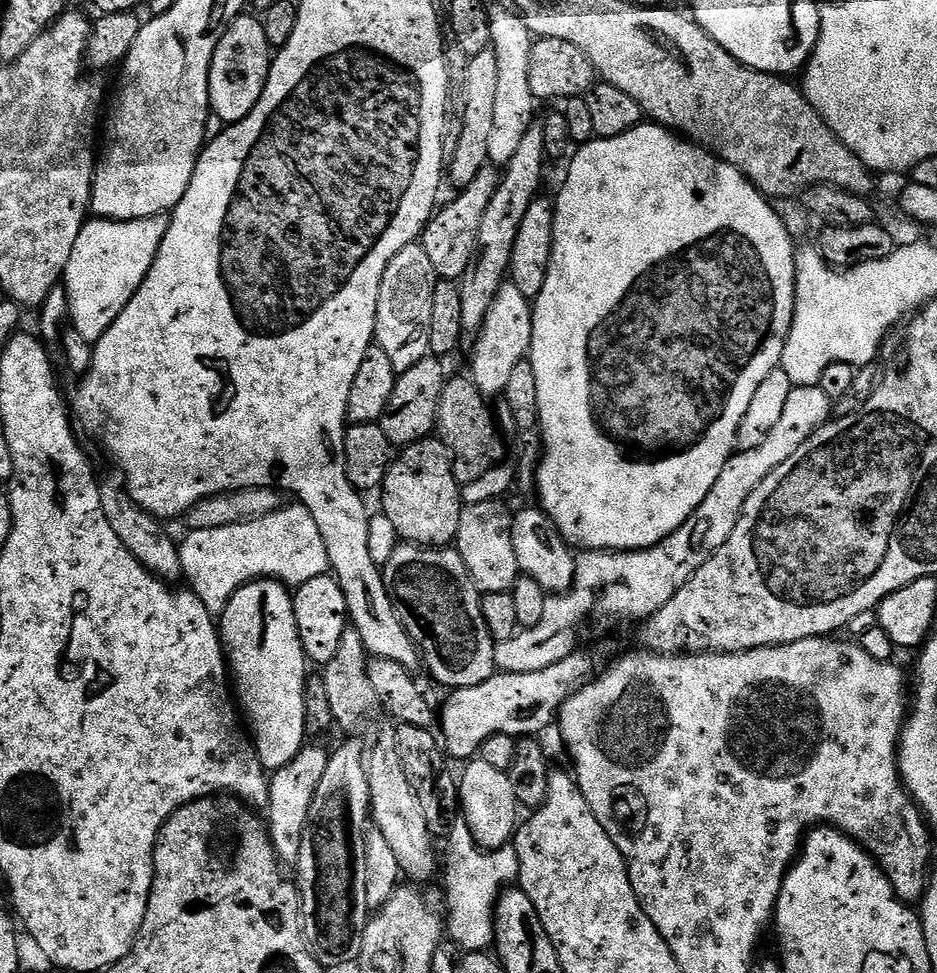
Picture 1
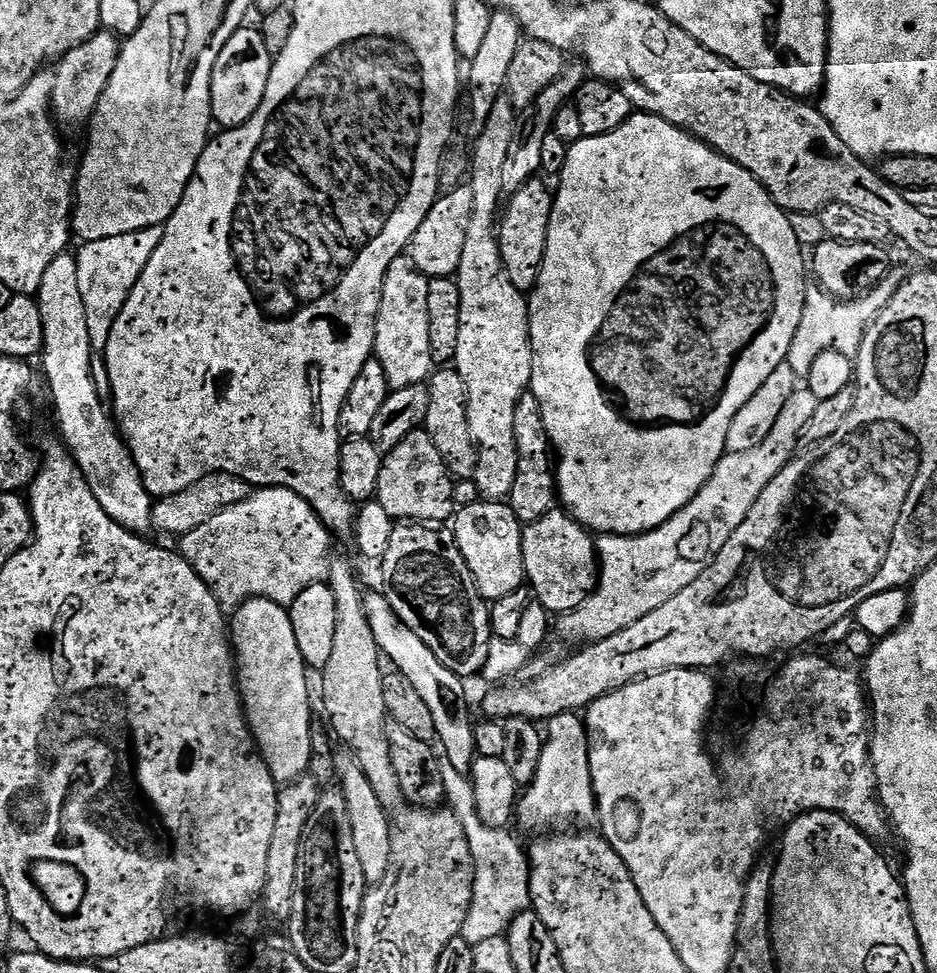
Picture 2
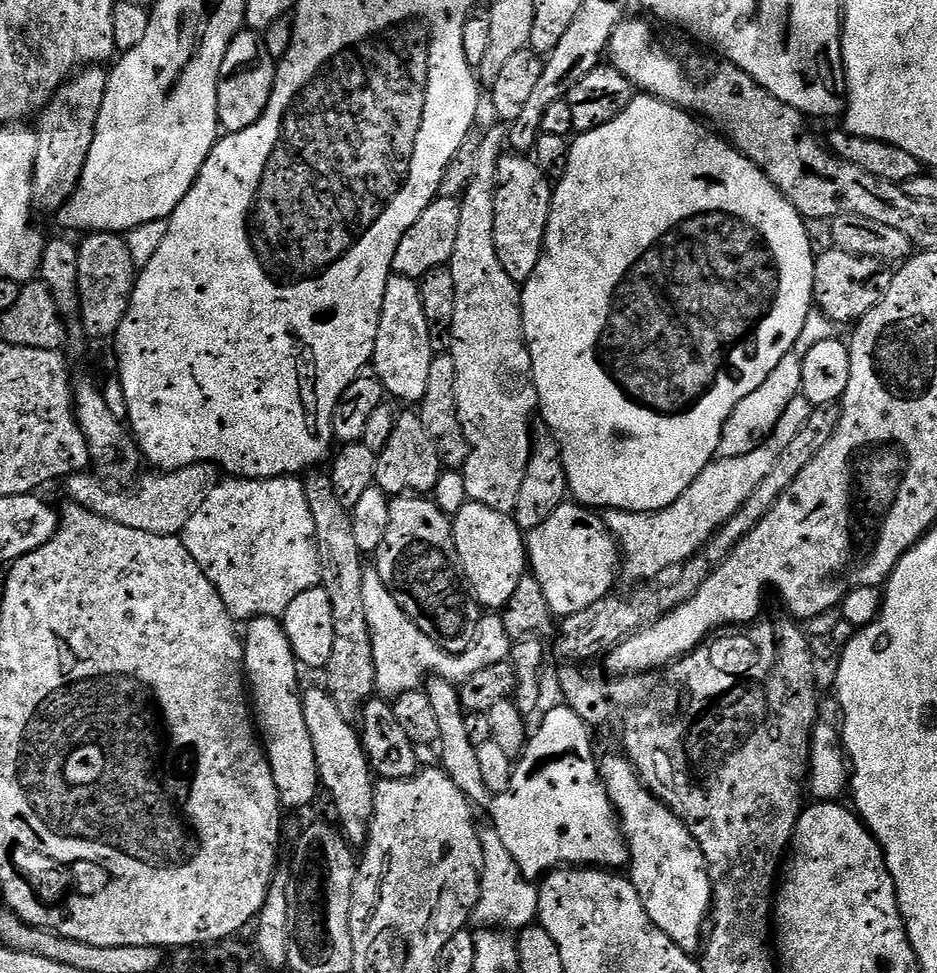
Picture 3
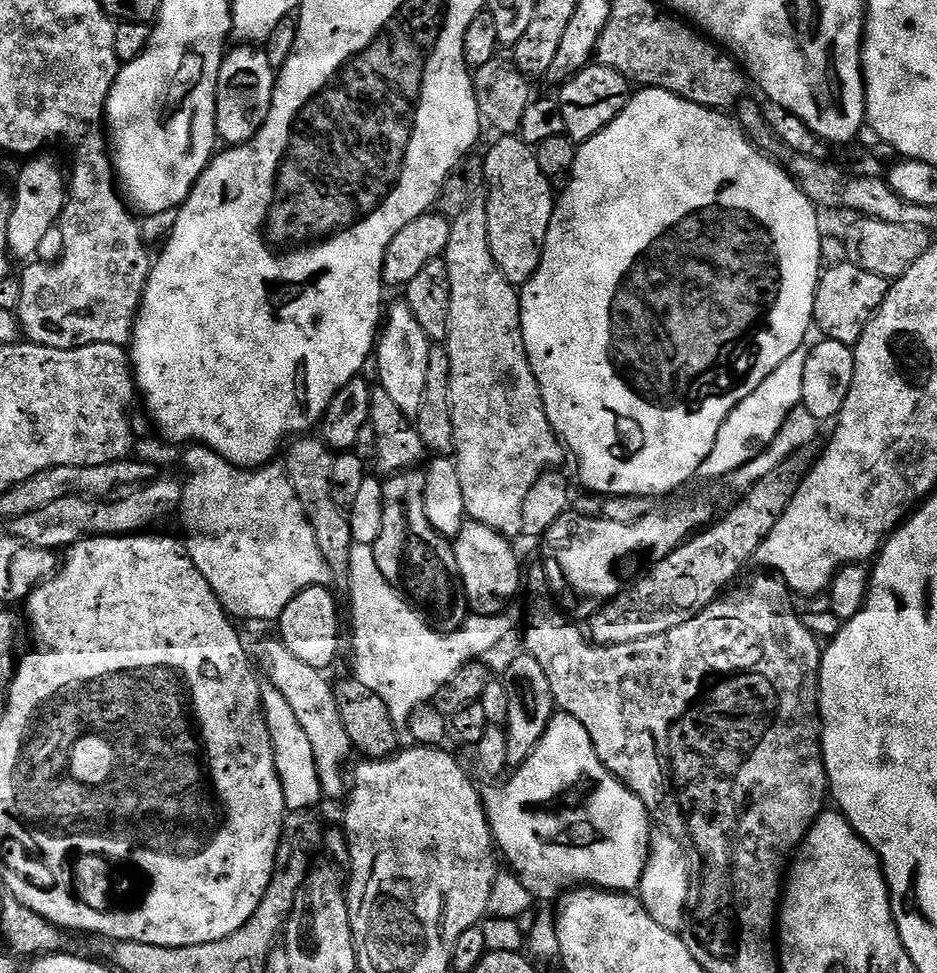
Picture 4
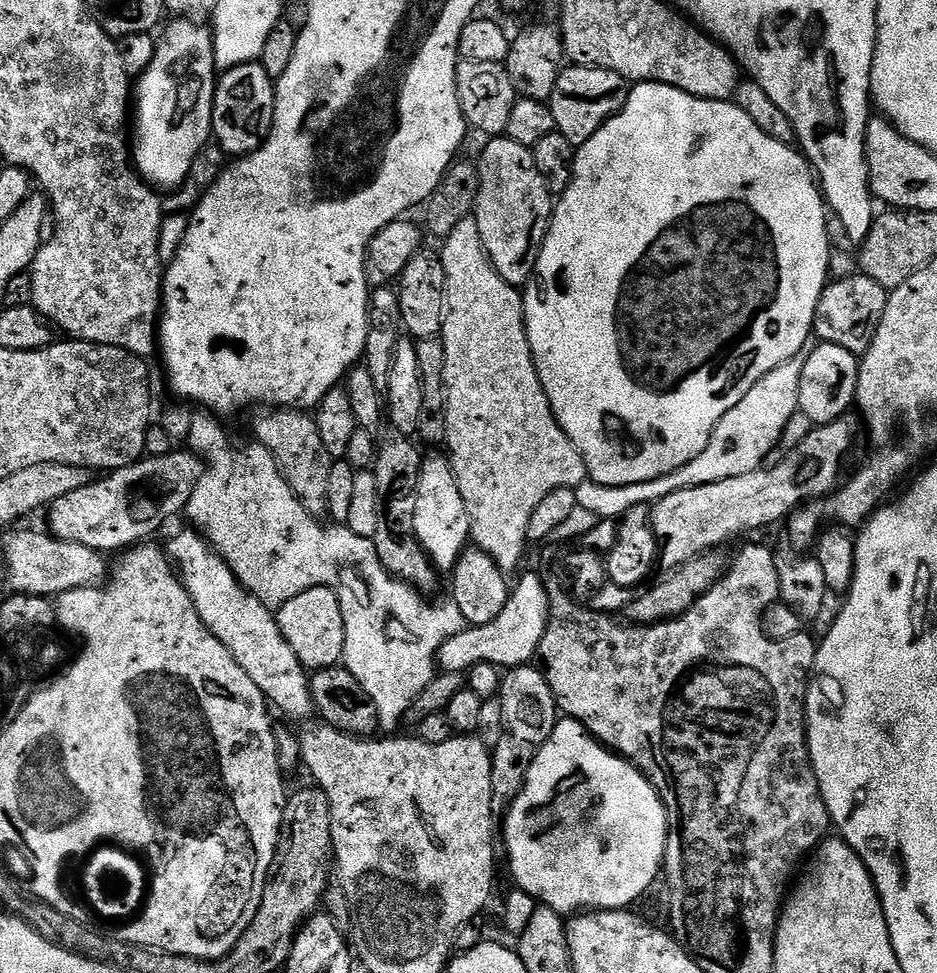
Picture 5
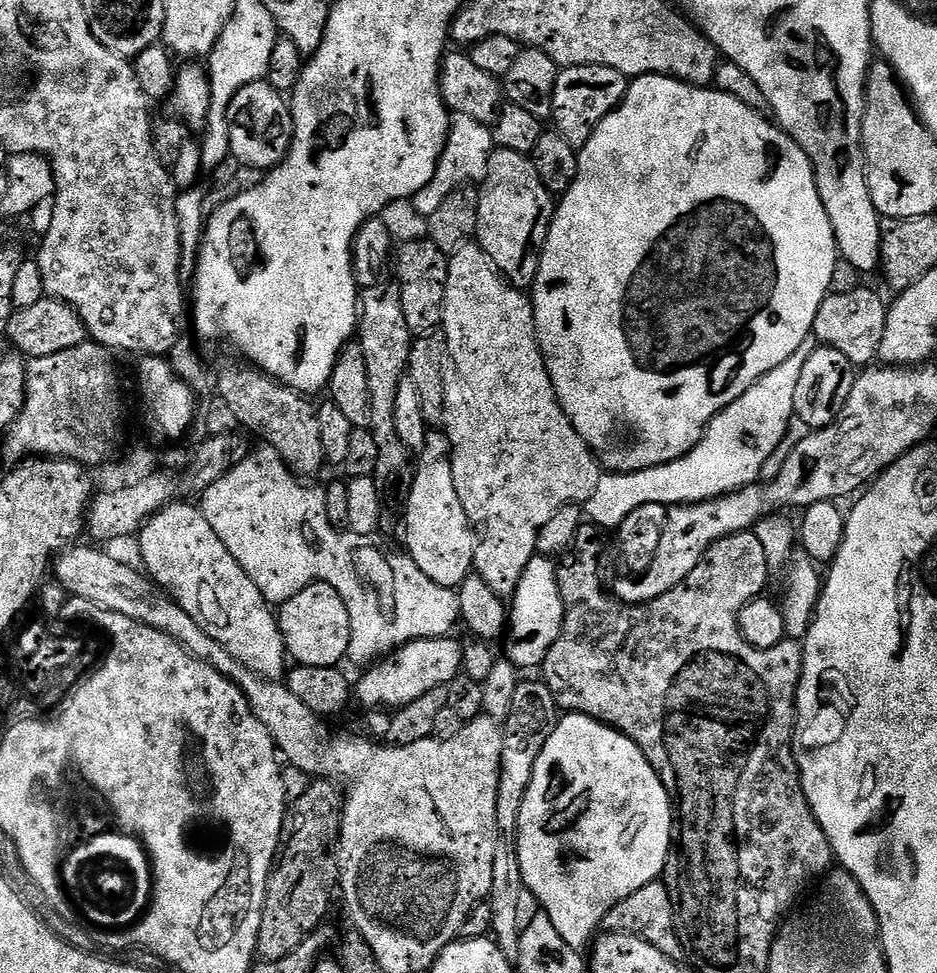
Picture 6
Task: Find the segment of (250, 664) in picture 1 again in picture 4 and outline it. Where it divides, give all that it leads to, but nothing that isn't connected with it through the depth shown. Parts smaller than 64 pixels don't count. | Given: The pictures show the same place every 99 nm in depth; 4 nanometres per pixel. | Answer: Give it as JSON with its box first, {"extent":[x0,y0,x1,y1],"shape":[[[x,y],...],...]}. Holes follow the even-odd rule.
{"extent":[260,683,322,812],"shape":[[[265,683],[260,690],[266,726],[270,730],[270,742],[274,750],[274,766],[282,782],[284,807],[288,812],[306,812],[315,809],[316,803],[322,800],[318,762],[314,762],[314,746],[310,746],[308,735],[302,730],[294,710],[286,703],[286,698],[278,694],[276,687]]]}

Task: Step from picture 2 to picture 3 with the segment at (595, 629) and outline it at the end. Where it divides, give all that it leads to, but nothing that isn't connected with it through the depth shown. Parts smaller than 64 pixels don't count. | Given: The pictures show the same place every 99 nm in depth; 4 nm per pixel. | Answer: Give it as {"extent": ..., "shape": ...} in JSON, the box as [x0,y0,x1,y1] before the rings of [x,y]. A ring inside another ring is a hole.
{"extent":[603,394,813,586],"shape":[[[803,394],[796,396],[786,406],[786,414],[778,418],[778,426],[750,454],[742,458],[716,458],[707,464],[694,478],[694,482],[668,508],[661,512],[619,512],[613,508],[603,513],[604,525],[612,531],[612,536],[620,545],[622,553],[623,579],[633,580],[640,586],[652,582],[655,576],[663,574],[667,568],[679,569],[697,554],[703,553],[704,545],[721,526],[738,514],[740,507],[762,486],[766,474],[774,470],[774,462],[782,455],[782,450],[790,446],[798,430],[806,426],[813,405]]]}

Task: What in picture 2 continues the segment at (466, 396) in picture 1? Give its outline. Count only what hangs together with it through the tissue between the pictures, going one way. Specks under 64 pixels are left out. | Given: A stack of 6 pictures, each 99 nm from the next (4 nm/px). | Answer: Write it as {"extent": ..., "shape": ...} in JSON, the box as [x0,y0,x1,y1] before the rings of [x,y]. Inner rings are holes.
{"extent":[423,366,480,480],"shape":[[[440,366],[428,377],[426,383],[430,394],[430,410],[426,410],[423,431],[428,432],[430,438],[434,438],[434,446],[438,446],[438,454],[442,454],[442,462],[446,462],[453,477],[460,480],[473,479],[480,451],[470,434],[466,382],[462,382],[462,374],[458,374],[455,367]]]}

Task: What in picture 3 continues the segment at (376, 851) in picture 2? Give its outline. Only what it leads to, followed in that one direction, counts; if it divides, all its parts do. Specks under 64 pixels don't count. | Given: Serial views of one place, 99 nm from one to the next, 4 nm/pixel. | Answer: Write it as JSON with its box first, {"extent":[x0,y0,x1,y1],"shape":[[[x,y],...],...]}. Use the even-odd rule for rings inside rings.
{"extent":[302,688,374,849],"shape":[[[327,688],[303,689],[302,714],[306,718],[306,730],[310,730],[310,742],[314,742],[314,758],[318,762],[318,774],[322,787],[330,792],[338,806],[338,827],[344,833],[353,849],[363,849],[368,841],[368,831],[374,814],[374,773],[368,765],[368,756],[360,741],[357,725],[342,718],[334,698],[330,698]]]}

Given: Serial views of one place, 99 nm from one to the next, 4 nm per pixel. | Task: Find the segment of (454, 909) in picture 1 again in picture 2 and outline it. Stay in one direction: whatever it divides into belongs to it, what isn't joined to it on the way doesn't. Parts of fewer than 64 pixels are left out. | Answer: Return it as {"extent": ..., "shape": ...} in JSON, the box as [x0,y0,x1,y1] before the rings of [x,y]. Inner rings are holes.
{"extent":[440,758,531,947],"shape":[[[446,758],[441,759],[440,765],[444,799],[447,807],[462,825],[462,831],[466,834],[466,842],[470,842],[471,856],[475,862],[471,906],[460,932],[462,938],[474,947],[487,939],[505,935],[513,918],[531,907],[528,855],[512,830],[495,828],[482,820],[482,814],[478,812],[478,802],[474,798],[471,775],[462,770],[454,770],[454,766],[450,766]]]}

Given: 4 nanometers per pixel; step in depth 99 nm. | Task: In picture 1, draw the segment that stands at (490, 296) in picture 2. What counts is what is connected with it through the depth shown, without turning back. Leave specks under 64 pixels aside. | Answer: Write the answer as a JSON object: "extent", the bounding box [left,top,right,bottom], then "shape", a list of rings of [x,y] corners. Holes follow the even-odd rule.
{"extent":[470,7,538,398],"shape":[[[489,7],[491,51],[498,58],[498,91],[494,102],[494,123],[490,129],[489,161],[496,166],[507,166],[518,151],[526,130],[537,119],[538,101],[530,94],[530,50],[534,37],[524,20],[511,7]],[[511,282],[505,283],[492,301],[475,340],[470,378],[486,398],[499,397],[506,390],[506,382],[510,382],[514,366],[525,363],[532,351],[532,304],[522,294],[518,294]]]}

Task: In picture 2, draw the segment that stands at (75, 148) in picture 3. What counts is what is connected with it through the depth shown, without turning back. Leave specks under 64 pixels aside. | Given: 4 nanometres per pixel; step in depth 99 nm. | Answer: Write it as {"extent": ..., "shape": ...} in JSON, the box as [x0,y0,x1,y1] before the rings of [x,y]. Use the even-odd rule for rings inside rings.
{"extent":[50,30,121,129],"shape":[[[101,30],[86,42],[82,42],[82,46],[74,46],[66,55],[59,57],[52,78],[50,108],[61,125],[64,123],[68,128],[83,129],[91,121],[94,110],[110,82],[110,74],[114,74],[114,66],[118,66],[121,47],[121,37]]]}

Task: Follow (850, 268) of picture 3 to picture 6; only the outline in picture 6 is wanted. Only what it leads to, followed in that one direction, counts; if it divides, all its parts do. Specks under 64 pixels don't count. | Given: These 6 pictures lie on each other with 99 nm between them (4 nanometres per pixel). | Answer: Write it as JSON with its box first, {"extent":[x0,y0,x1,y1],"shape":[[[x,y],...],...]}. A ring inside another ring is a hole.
{"extent":[812,286,887,366],"shape":[[[868,286],[850,290],[850,294],[832,292],[822,302],[822,306],[818,306],[812,335],[823,347],[838,350],[838,354],[846,354],[846,358],[850,358],[852,364],[868,366],[880,355],[882,334],[886,330],[887,317],[886,300],[883,300],[874,289]]]}

